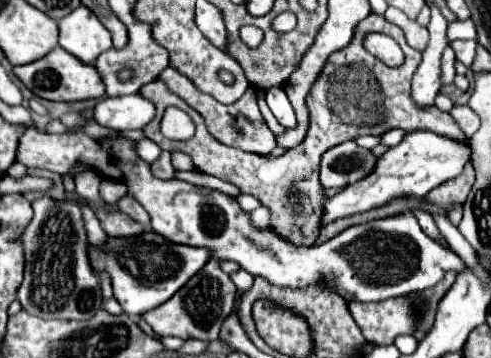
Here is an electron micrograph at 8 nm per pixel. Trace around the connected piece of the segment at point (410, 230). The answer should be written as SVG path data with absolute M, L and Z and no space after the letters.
M80 126L64 134L48 134L30 128L20 136L16 162L26 168L44 168L56 174L70 174L78 164L84 164L100 178L124 182L128 186L126 194L140 202L150 214L156 234L176 244L212 248L214 258L235 261L253 276L272 280L272 284L302 288L306 284L326 282L346 300L382 302L432 288L448 270L462 272L466 268L452 250L440 246L422 232L412 212L350 226L320 246L294 246L276 236L270 228L256 230L250 224L250 214L244 212L232 196L198 188L182 180L156 178L150 172L150 164L136 156L136 142L122 132L106 138L92 138Z

